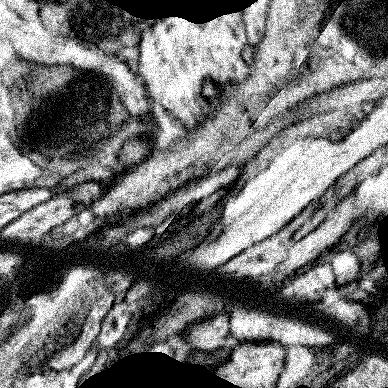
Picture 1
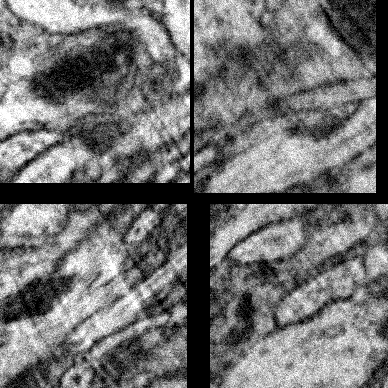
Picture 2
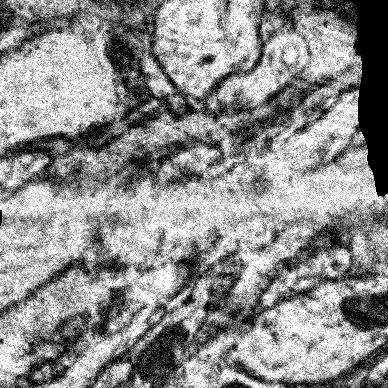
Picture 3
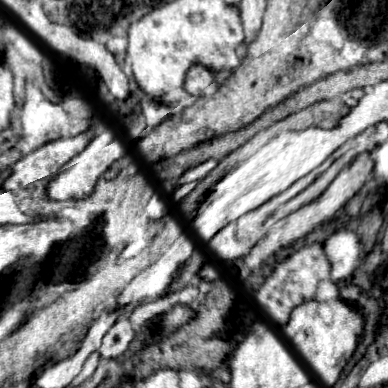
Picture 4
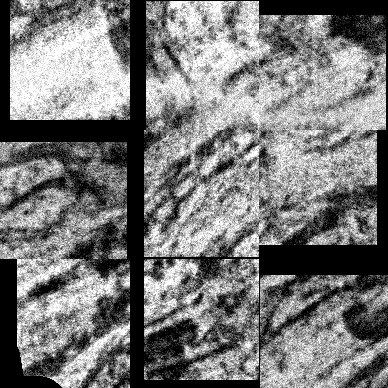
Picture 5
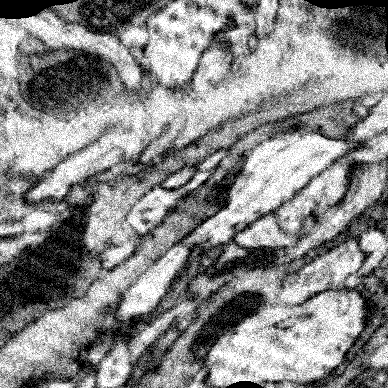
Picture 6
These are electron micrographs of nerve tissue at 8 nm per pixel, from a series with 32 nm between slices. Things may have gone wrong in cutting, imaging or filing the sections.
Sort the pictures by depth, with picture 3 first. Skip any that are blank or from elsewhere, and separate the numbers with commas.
3, 5, 2, 1, 4, 6

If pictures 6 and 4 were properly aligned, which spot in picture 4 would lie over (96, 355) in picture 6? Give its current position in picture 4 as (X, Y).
(102, 327)

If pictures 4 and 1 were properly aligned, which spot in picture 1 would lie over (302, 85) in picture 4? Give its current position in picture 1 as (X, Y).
(313, 91)

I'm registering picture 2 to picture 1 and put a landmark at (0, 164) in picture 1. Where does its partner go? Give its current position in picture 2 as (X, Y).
(11, 107)

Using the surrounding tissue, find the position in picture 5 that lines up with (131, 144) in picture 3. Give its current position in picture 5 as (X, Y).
(175, 147)

